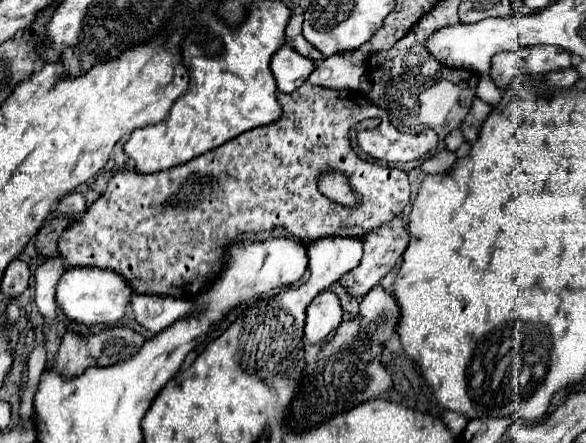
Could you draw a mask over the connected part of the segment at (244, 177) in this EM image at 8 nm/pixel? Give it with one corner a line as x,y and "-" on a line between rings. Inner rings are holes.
305,81
293,93
279,93
277,99
285,109
279,121
245,131
225,145
191,159
189,163
151,175
141,175
133,169
115,173
109,179
105,193
59,237
59,255
63,265
67,269
113,269
115,273
125,275
135,293
193,297
219,277
225,267
229,247
235,245
243,233
273,231
281,227
305,243
313,243
323,237
359,239
403,211
409,201
407,173
403,169
391,169
363,161
353,151
349,139
353,125
371,117
387,117
385,109
373,105
361,91
345,89
337,93
333,89
315,87
309,81
-
325,169
339,169
349,175
351,187
363,199
357,209
337,205
319,193
317,175

